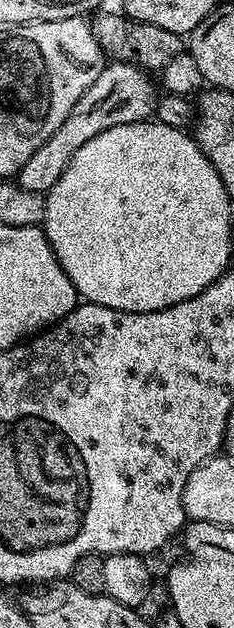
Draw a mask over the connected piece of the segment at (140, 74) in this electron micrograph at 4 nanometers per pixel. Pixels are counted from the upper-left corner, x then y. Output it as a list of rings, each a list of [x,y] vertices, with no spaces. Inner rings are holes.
[[[113,60],[105,64],[102,75],[90,83],[82,99],[78,99],[70,115],[66,115],[66,123],[62,123],[62,127],[58,127],[58,131],[54,131],[54,135],[50,135],[30,159],[26,159],[26,167],[22,167],[18,174],[18,184],[26,191],[46,195],[54,183],[58,183],[62,171],[66,171],[66,163],[74,159],[74,151],[78,151],[82,143],[90,143],[94,135],[102,135],[102,131],[110,131],[110,127],[149,120],[156,112],[158,85],[147,76],[149,74],[143,68],[131,61]]]

